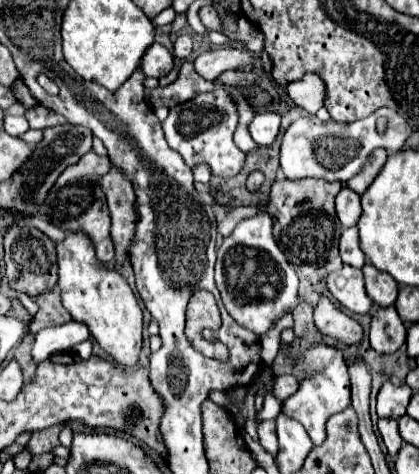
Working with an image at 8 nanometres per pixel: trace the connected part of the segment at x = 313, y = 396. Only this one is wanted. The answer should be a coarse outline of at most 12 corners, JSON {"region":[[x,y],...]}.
{"region":[[315,345],[295,359],[307,379],[283,403],[313,445],[351,405],[343,353]]}

